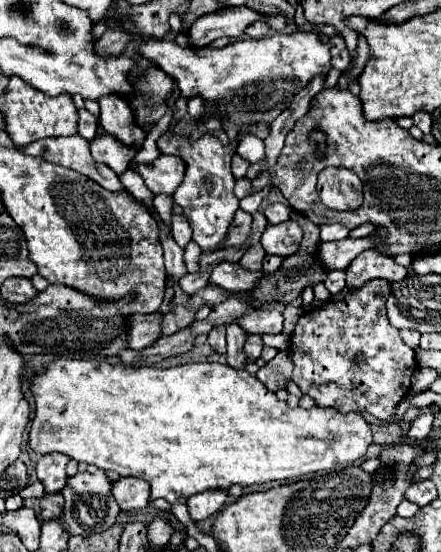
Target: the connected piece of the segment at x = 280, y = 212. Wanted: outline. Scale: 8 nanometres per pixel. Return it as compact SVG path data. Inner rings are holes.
M273 203L269 205L265 211L265 217L271 225L277 225L277 223L283 223L289 219L289 213L291 213L291 207L289 205L283 205L283 203Z

